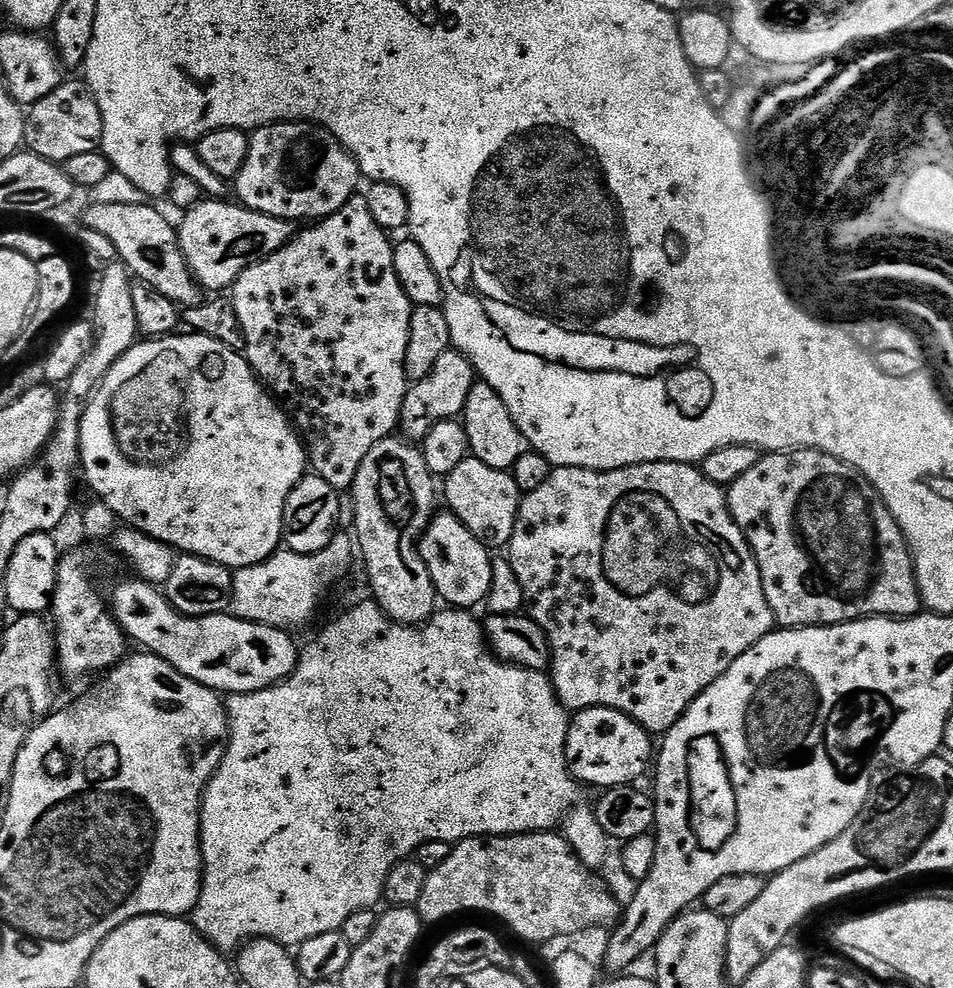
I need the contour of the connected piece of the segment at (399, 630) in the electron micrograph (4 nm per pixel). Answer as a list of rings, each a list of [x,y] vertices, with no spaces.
[[[365,598],[361,604],[353,606],[349,612],[344,612],[337,618],[333,624],[328,624],[312,641],[305,647],[300,654],[300,661],[296,663],[296,668],[280,684],[275,684],[273,688],[258,690],[257,692],[246,692],[243,694],[232,694],[227,697],[226,711],[228,714],[228,743],[224,749],[224,757],[218,766],[212,779],[208,781],[208,787],[204,789],[204,799],[200,801],[200,859],[202,861],[202,875],[200,878],[200,897],[195,908],[190,913],[191,923],[197,932],[220,949],[221,952],[228,954],[233,950],[239,949],[242,942],[249,938],[263,938],[265,940],[277,940],[279,944],[285,946],[298,946],[306,942],[306,938],[314,938],[314,934],[326,934],[327,932],[341,931],[350,918],[350,914],[375,909],[376,903],[381,903],[384,887],[386,886],[386,874],[395,866],[397,860],[403,860],[411,857],[422,842],[446,842],[455,845],[462,840],[468,840],[471,836],[520,836],[523,832],[550,832],[559,829],[559,824],[564,820],[564,829],[562,835],[568,841],[570,847],[576,851],[576,857],[582,861],[587,868],[599,870],[602,866],[603,848],[605,842],[604,831],[598,823],[595,811],[584,804],[576,804],[580,800],[581,785],[573,780],[568,772],[568,763],[566,762],[566,734],[568,733],[568,722],[570,719],[569,709],[561,704],[556,696],[556,691],[552,685],[549,673],[547,671],[535,672],[532,668],[522,668],[518,664],[509,664],[500,659],[491,648],[488,647],[487,639],[484,635],[483,623],[472,617],[471,611],[445,607],[437,611],[425,624],[395,624],[379,606],[375,600]]]

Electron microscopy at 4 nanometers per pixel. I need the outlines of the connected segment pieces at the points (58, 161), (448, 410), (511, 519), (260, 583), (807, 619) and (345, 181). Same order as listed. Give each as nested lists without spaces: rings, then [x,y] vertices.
[[[79,83],[60,84],[58,90],[46,94],[46,98],[31,105],[24,118],[24,144],[27,151],[57,166],[63,166],[78,154],[97,151],[102,142],[102,110],[98,110],[98,102],[93,98],[87,83]]]
[[[449,350],[434,362],[434,370],[426,374],[426,378],[415,381],[409,387],[400,411],[399,431],[403,439],[409,442],[422,442],[434,426],[443,420],[455,420],[463,413],[466,398],[470,398],[470,390],[478,382],[476,370],[462,353]]]
[[[469,458],[443,477],[442,496],[448,499],[447,507],[463,522],[466,530],[489,549],[503,549],[512,540],[522,493],[511,471],[494,470],[494,466],[486,466],[486,462]]]
[[[337,531],[331,542],[313,555],[278,550],[261,564],[235,569],[232,577],[231,615],[240,620],[272,625],[293,631],[306,625],[317,612],[330,586],[344,577],[356,558],[356,544],[351,533]]]
[[[797,448],[790,452],[773,452],[771,454],[761,455],[760,460],[750,470],[746,470],[746,474],[742,474],[735,480],[733,484],[727,485],[726,495],[728,498],[728,509],[734,518],[734,522],[742,530],[742,534],[748,539],[748,544],[752,548],[754,558],[758,562],[758,570],[762,578],[762,590],[766,594],[766,602],[770,606],[770,610],[774,614],[777,625],[780,628],[821,628],[827,624],[845,624],[851,620],[865,620],[868,616],[890,616],[893,618],[911,618],[921,611],[922,601],[920,599],[920,588],[916,585],[916,565],[912,563],[912,552],[908,548],[906,538],[902,534],[902,530],[898,526],[898,522],[894,518],[894,514],[890,514],[890,510],[884,505],[884,500],[878,493],[876,487],[865,478],[857,468],[851,468],[846,462],[842,462],[838,458],[834,458],[829,452],[820,452],[816,448]]]
[[[281,122],[257,128],[249,135],[246,162],[242,162],[242,170],[234,181],[234,196],[236,192],[235,199],[245,208],[267,216],[316,222],[334,214],[350,197],[357,195],[360,180],[362,173],[354,157],[325,128],[311,122]]]

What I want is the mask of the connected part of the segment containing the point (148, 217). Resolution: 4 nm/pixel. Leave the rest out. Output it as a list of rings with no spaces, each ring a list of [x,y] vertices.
[[[92,204],[85,210],[82,224],[114,242],[119,263],[139,283],[149,284],[177,306],[201,303],[202,289],[188,269],[177,229],[158,209],[148,204]]]

